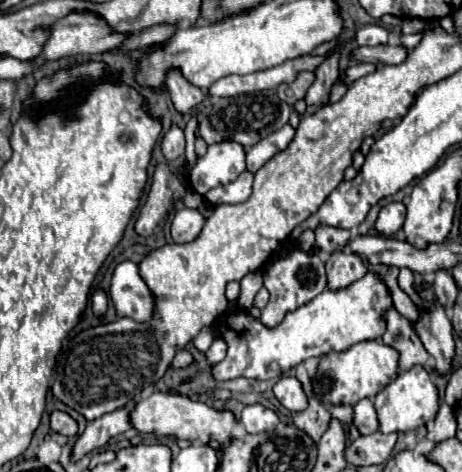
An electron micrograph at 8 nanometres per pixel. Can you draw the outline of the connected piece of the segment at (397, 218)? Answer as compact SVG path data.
M388 203L380 209L378 219L376 219L376 231L384 237L392 237L396 235L402 225L404 225L404 215L406 215L406 207L404 203Z

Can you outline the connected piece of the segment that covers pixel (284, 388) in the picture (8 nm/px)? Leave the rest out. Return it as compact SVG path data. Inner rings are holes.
M282 377L276 385L274 385L274 395L276 399L292 413L304 411L308 407L308 399L306 393L302 389L302 383L296 377Z

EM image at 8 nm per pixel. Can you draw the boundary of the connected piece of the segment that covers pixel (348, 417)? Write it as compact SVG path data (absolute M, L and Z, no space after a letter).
M327 405L328 411L331 415L338 420L340 420L343 424L351 425L352 422L352 407L348 406L348 408L344 405Z

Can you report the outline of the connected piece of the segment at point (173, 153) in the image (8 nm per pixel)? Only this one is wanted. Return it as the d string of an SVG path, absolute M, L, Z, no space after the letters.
M172 125L162 137L162 155L166 159L178 159L184 155L184 131Z

